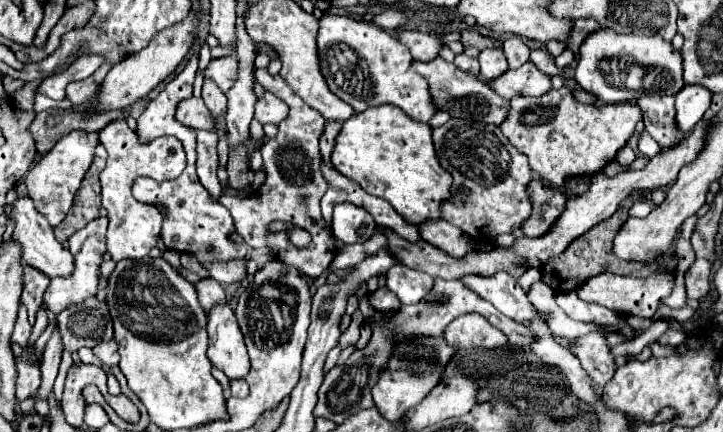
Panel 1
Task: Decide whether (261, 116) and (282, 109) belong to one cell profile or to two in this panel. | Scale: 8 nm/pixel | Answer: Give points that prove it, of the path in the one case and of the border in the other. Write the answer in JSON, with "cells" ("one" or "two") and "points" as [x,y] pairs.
{"cells":"one","points":[[272,116]]}

